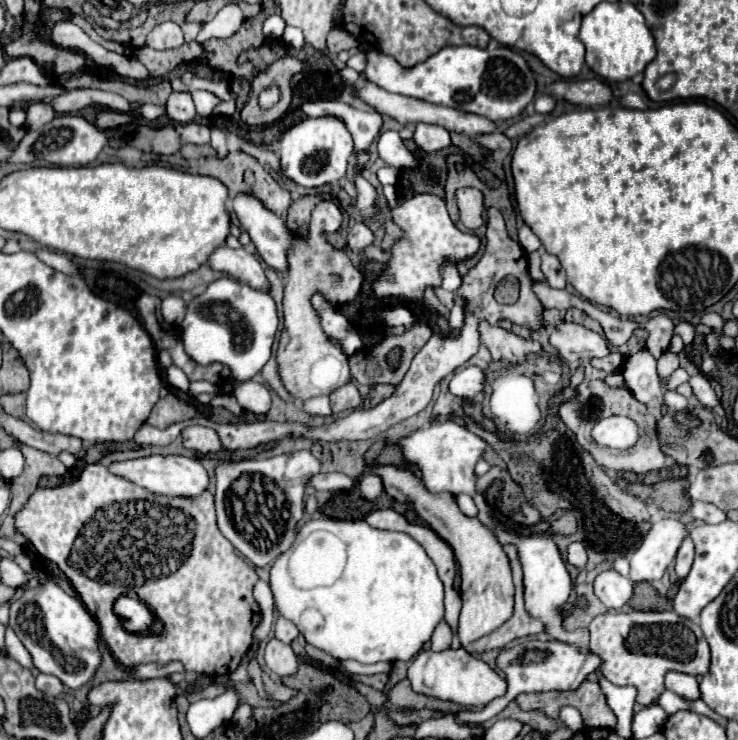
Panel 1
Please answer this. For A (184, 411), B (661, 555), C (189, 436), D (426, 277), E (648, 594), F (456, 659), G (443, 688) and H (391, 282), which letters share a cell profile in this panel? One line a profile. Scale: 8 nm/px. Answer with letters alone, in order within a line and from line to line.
A
B
C
D H
E
F G

